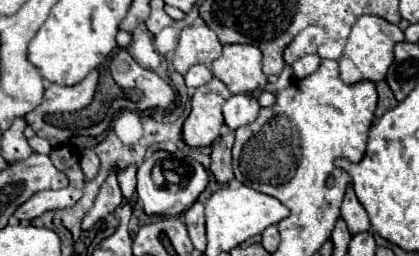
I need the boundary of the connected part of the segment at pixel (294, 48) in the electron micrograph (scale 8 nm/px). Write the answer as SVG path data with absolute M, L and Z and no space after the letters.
M305 27L283 51L283 59L287 65L293 65L297 59L301 59L303 55L309 53L317 53L317 47L323 43L325 39L325 29L321 27Z

